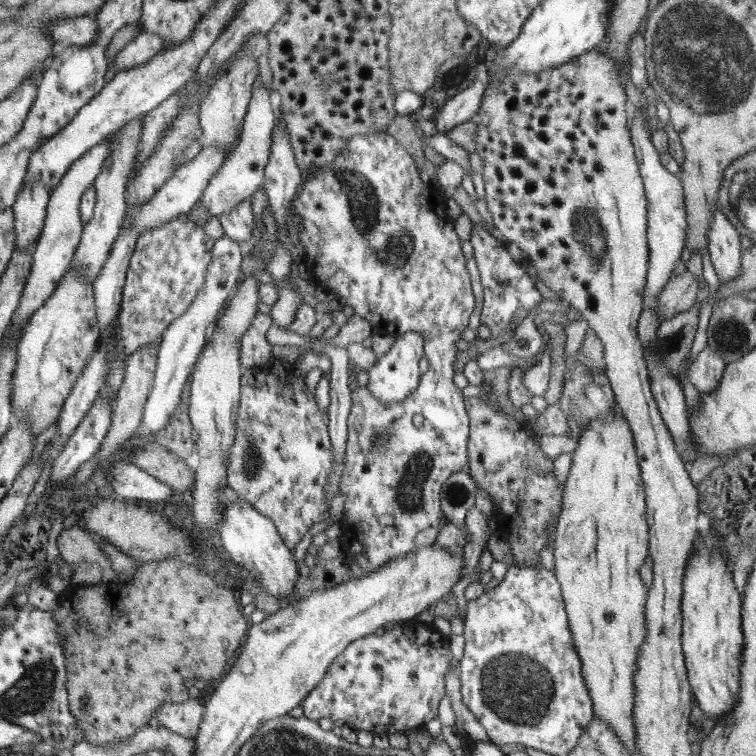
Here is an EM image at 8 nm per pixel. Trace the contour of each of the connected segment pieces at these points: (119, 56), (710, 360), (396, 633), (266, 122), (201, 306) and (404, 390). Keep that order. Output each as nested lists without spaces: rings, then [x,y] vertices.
[[[142,32],[116,54],[113,63],[115,70],[130,70],[132,67],[141,65],[160,53],[162,48],[164,48],[164,40],[161,36]]]
[[[708,345],[698,353],[690,364],[688,375],[690,382],[702,393],[715,392],[723,378],[727,363],[712,351]]]
[[[413,620],[403,621],[397,623],[396,625],[390,626],[388,629],[385,629],[384,634],[379,636],[378,634],[371,634],[364,636],[355,640],[355,643],[352,643],[343,655],[340,655],[334,660],[330,666],[330,670],[327,671],[327,674],[324,675],[322,682],[315,687],[315,690],[303,699],[302,710],[304,711],[303,716],[310,718],[310,720],[322,720],[322,718],[328,718],[328,720],[342,720],[343,724],[351,727],[355,731],[357,730],[366,730],[374,734],[402,734],[408,733],[412,730],[417,730],[423,728],[427,722],[430,722],[432,718],[436,718],[438,714],[438,704],[440,704],[444,698],[444,676],[446,672],[449,672],[450,669],[450,660],[452,660],[453,654],[450,654],[448,650],[448,644],[444,642],[442,634],[436,631],[434,628],[428,627],[424,623],[418,623]]]
[[[258,79],[259,85],[252,90],[251,104],[247,108],[247,116],[243,120],[242,134],[238,143],[233,148],[226,163],[218,170],[218,173],[208,182],[200,201],[210,216],[220,218],[222,214],[235,210],[236,206],[251,198],[254,192],[263,186],[266,178],[267,164],[271,158],[271,146],[273,141],[274,125],[276,118],[270,104],[270,90]]]
[[[224,234],[215,240],[211,254],[211,264],[208,266],[207,282],[204,283],[203,290],[196,295],[195,302],[192,302],[184,314],[172,320],[159,340],[155,380],[144,408],[141,426],[136,433],[136,436],[140,435],[141,438],[157,434],[170,421],[173,411],[180,403],[186,380],[193,373],[198,355],[207,343],[210,324],[219,318],[228,298],[237,288],[242,268],[242,254],[238,242]]]
[[[405,332],[396,339],[392,348],[384,356],[377,358],[374,367],[366,371],[369,377],[366,388],[372,392],[375,398],[378,398],[383,404],[396,404],[406,400],[412,392],[417,391],[421,380],[419,362],[424,356],[424,349],[426,348],[424,342],[426,342],[426,338],[422,333]]]

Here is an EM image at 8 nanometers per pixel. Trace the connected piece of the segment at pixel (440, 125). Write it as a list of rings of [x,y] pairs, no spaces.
[[[476,78],[466,89],[446,100],[442,112],[436,118],[438,132],[447,134],[452,128],[471,121],[479,112],[485,91],[484,80]]]

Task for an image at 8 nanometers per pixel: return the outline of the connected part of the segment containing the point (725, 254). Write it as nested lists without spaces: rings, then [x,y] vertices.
[[[719,206],[714,209],[708,229],[708,249],[716,274],[721,283],[734,281],[742,265],[745,243],[736,227]]]

